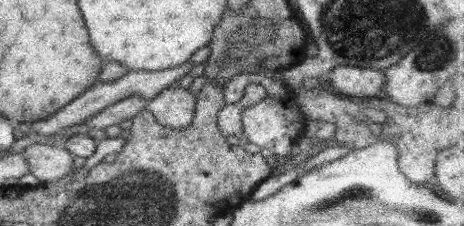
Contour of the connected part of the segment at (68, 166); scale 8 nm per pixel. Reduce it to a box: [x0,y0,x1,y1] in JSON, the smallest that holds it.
[23,143,75,183]

